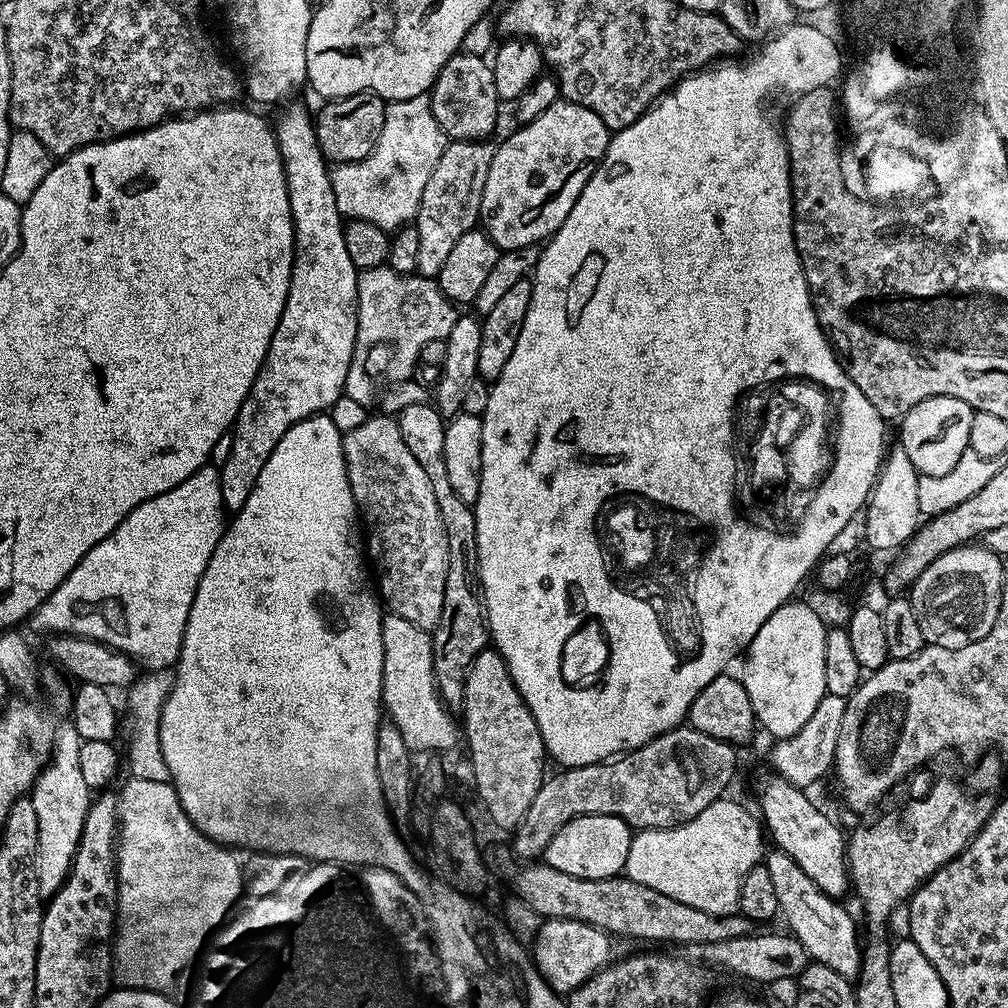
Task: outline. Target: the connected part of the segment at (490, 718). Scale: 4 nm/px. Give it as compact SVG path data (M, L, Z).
M489 646L474 658L466 674L462 736L468 739L472 780L488 816L500 828L515 830L526 818L526 810L546 779L544 739L534 714L524 705L522 694L495 647Z

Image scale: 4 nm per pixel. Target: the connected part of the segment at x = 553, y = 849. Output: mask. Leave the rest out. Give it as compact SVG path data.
M579 816L566 822L566 826L550 838L550 846L546 846L542 860L555 870L576 878L610 879L623 873L633 835L634 829L617 816Z

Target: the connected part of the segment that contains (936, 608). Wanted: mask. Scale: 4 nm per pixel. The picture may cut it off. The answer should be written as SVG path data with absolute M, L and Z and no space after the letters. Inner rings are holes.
M976 542L934 558L910 589L914 614L918 618L918 627L922 629L925 645L986 638L998 618L1004 571L1005 561Z

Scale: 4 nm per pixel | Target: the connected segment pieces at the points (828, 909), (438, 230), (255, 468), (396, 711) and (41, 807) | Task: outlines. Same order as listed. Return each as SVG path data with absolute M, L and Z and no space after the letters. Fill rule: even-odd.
M771 849L764 859L764 867L773 879L777 891L779 908L788 925L787 929L796 940L802 942L809 957L815 962L828 966L843 977L854 980L859 977L862 942L858 938L858 924L848 914L843 905L833 897L826 895L813 882L802 868L789 855L780 849Z
M452 140L446 146L426 190L422 190L422 202L418 206L414 225L418 230L419 247L415 271L429 278L439 277L446 257L462 234L473 231L480 218L482 190L486 174L490 174L493 145L484 140Z
M289 103L283 109L285 112L274 120L276 151L280 152L284 159L286 186L290 194L290 214L294 222L296 253L292 263L290 290L286 294L286 306L282 310L282 318L278 318L274 338L270 338L270 350L266 350L266 358L254 378L254 386L242 402L236 415L236 422L230 429L230 439L227 441L227 444L229 443L228 457L225 458L224 465L219 465L218 468L222 486L222 502L225 509L232 514L242 506L246 506L246 498L250 498L250 490L254 490L254 482L258 474L262 474L262 466L266 466L266 458L270 458L270 454L274 454L274 446L282 442L282 434L286 434L290 426L306 418L327 413L331 404L342 400L346 374L354 358L358 270L354 262L350 262L350 254L346 251L345 221L341 217L338 202L334 198L329 161L325 160L318 146L313 113L311 111L308 113L302 105L296 103Z
M388 614L384 616L382 622L382 650L384 651L382 662L382 686L384 688L380 691L382 706L390 722L398 726L408 749L416 754L419 752L438 754L436 752L444 752L447 748L454 747L456 736L458 740L458 724L457 721L456 724L452 721L455 720L453 713L445 708L440 692L436 688L431 635L423 632L418 626L414 626L414 622L406 622L406 618Z
M71 722L59 725L56 737L52 739L52 754L48 757L48 763L30 789L34 814L38 818L38 846L32 869L38 890L44 898L51 898L68 877L78 842L82 838L82 826L94 799L93 789L88 788L82 778L79 762L81 743L78 730Z

